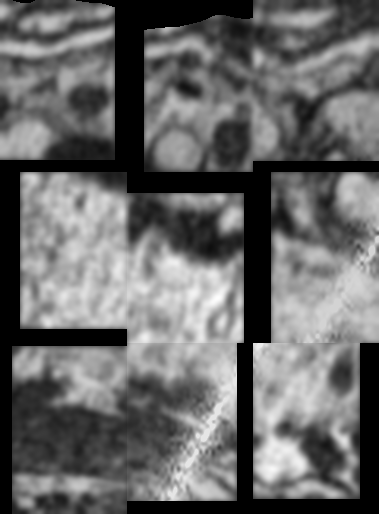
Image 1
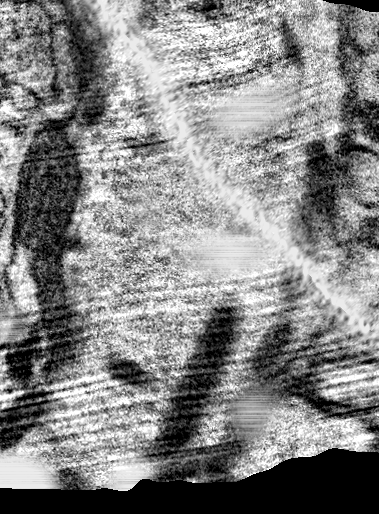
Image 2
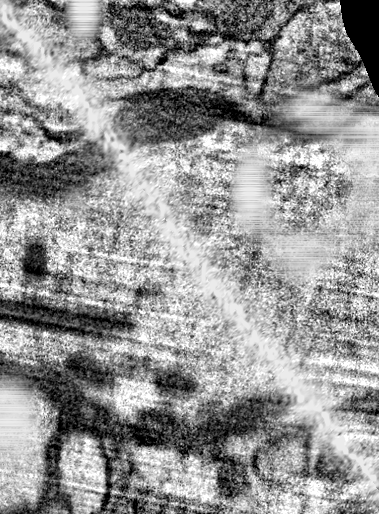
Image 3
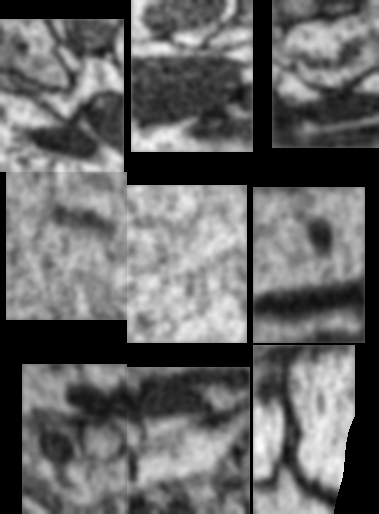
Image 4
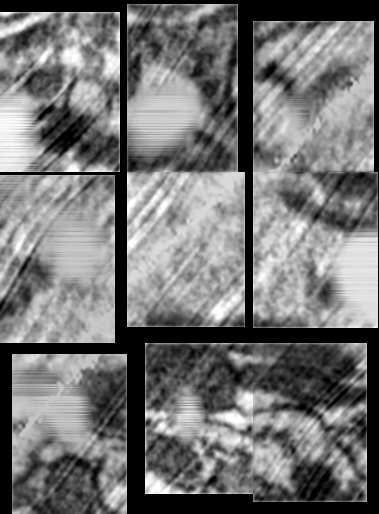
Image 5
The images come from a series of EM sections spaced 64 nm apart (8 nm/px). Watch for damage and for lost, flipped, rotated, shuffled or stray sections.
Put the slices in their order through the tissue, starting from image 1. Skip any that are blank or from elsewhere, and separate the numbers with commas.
1, 5, 4, 2, 3

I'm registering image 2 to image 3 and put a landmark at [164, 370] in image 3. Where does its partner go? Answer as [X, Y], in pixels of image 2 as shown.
[280, 285]

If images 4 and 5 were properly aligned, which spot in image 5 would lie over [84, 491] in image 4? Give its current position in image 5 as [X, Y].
[80, 43]

